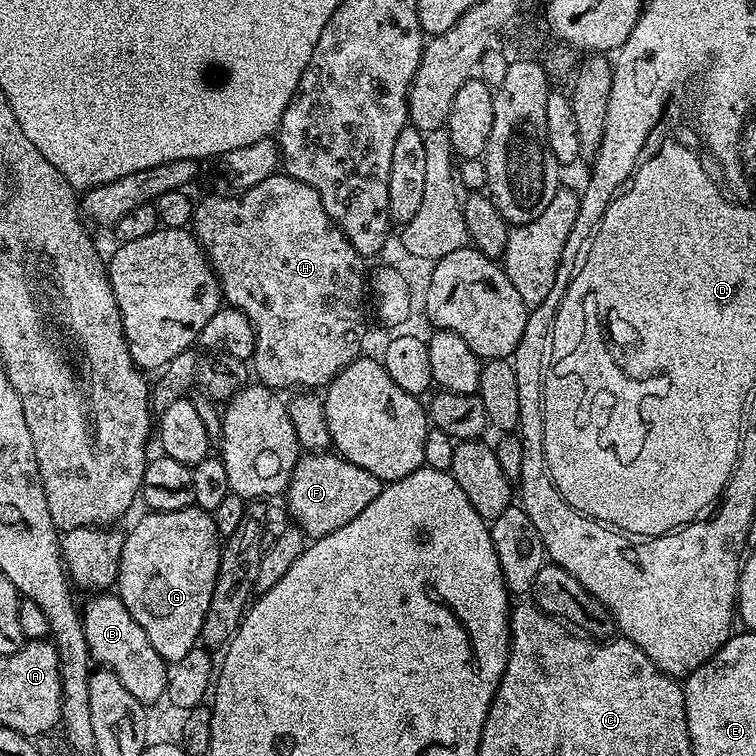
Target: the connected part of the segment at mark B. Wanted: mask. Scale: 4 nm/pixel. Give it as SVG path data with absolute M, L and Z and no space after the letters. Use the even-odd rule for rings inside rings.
M96 594L89 600L92 601L88 605L83 605L82 619L93 661L118 674L118 678L122 678L122 686L126 686L126 690L130 690L140 704L151 706L163 699L166 696L170 664L162 658L162 654L158 654L158 650L154 650L150 638L146 638L146 630L134 622L119 595Z

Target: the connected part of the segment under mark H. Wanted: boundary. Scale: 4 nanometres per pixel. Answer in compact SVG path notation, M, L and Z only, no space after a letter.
M273 174L256 186L251 186L250 189L228 195L230 196L208 196L201 204L199 201L192 213L190 228L196 241L208 255L208 260L216 271L216 277L220 279L220 291L227 307L237 308L242 314L246 314L246 318L252 324L256 335L256 350L252 353L250 361L251 371L259 383L273 390L281 390L280 388L323 390L347 364L354 362L361 355L362 334L366 327L366 320L364 320L364 308L366 312L365 257L360 256L358 250L354 250L354 246L344 237L340 227L330 218L330 214L326 214L326 206L322 206L322 198L318 190L306 186L306 182L298 182L293 176Z

